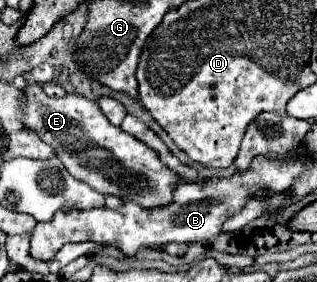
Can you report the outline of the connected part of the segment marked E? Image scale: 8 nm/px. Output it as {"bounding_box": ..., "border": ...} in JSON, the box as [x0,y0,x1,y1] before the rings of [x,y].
{"bounding_box":[26,89,184,209],"border":[[[26,89],[26,99],[26,125],[34,129],[42,141],[54,147],[56,157],[62,159],[70,175],[88,183],[94,191],[102,195],[116,195],[144,209],[152,209],[168,205],[174,189],[184,183],[176,171],[168,169],[160,161],[160,155],[154,149],[124,133],[120,127],[114,127],[94,101],[82,95],[50,99],[42,89]]]}

